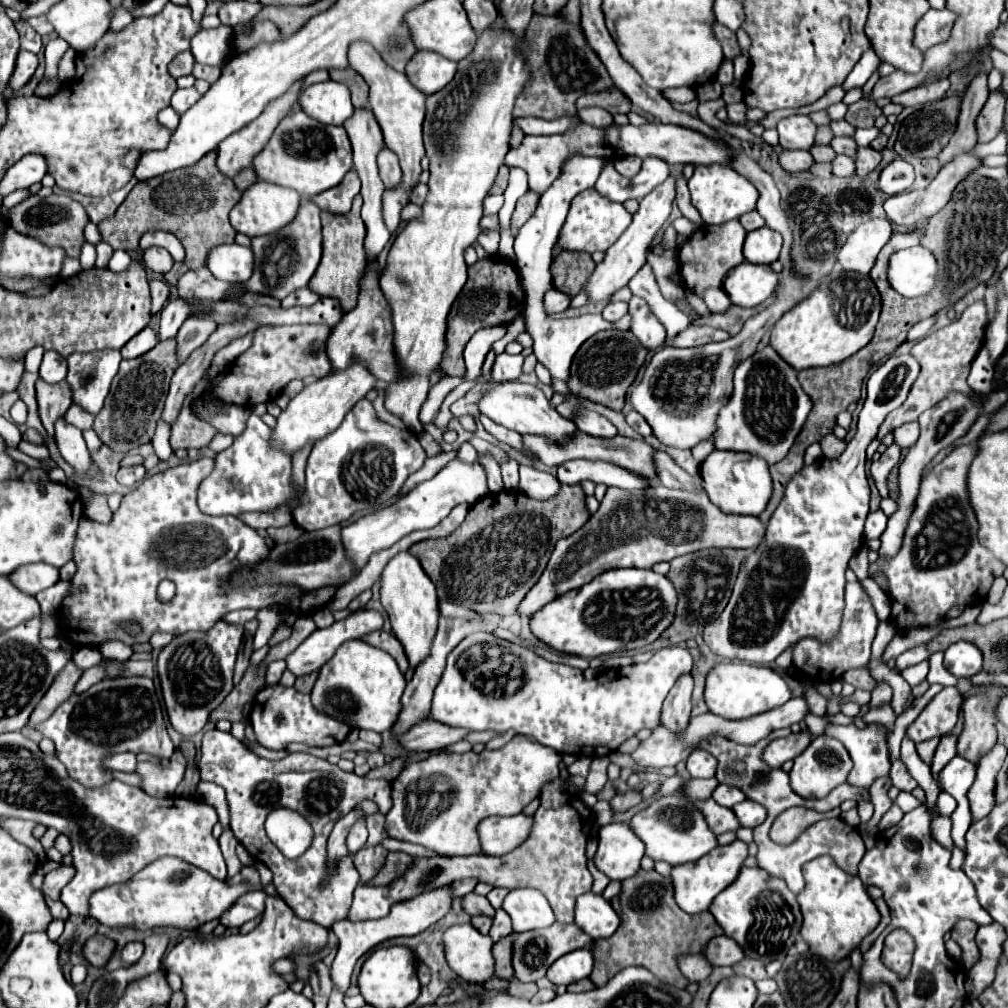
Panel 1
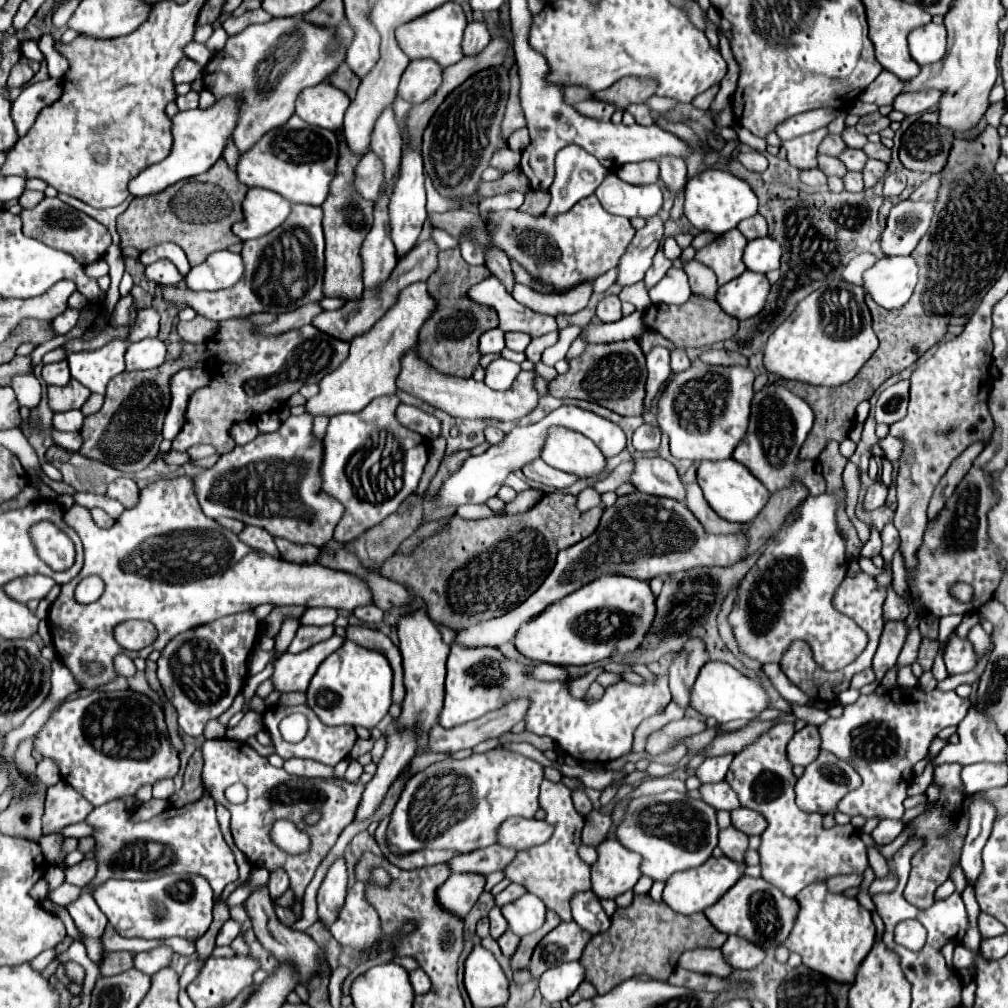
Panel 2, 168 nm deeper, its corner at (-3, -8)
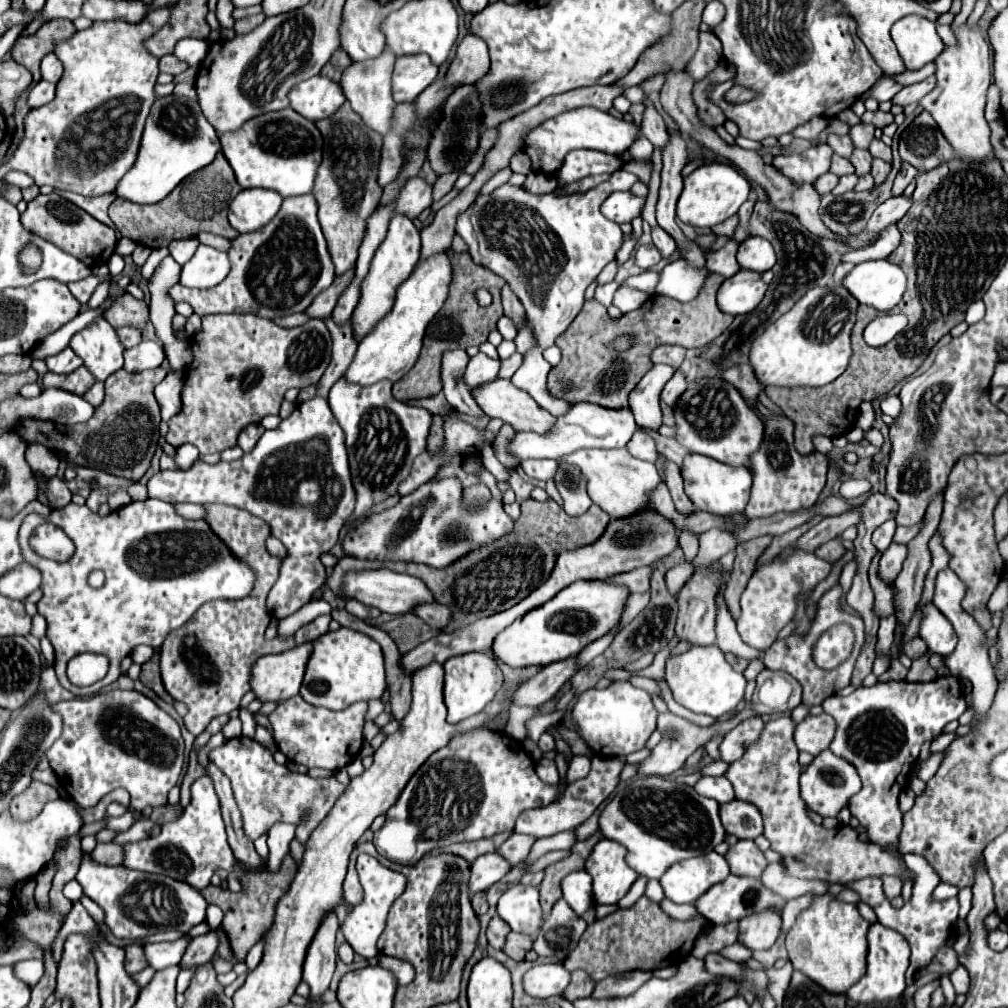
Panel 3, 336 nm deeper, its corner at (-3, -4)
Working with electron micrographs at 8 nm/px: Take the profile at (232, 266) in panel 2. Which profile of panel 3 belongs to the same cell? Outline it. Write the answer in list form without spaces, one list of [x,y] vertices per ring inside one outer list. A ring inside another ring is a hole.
[[[200,245],[194,257],[182,267],[180,283],[184,287],[196,287],[196,289],[210,289],[222,283],[222,279],[228,275],[230,263],[228,255],[224,251],[218,251],[214,247]]]

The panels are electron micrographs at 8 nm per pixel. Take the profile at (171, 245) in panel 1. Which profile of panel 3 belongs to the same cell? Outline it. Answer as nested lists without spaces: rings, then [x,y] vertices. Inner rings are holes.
[[[190,237],[190,239],[178,239],[178,241],[172,241],[170,245],[168,245],[168,249],[170,249],[170,255],[180,263],[180,265],[184,265],[188,259],[192,259],[192,255],[196,253],[196,249],[198,249],[198,239],[196,237]]]

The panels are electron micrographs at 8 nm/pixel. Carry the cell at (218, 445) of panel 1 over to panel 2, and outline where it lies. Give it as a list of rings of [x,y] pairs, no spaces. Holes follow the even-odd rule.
[[[196,445],[196,447],[190,447],[188,449],[188,455],[190,459],[202,459],[202,457],[210,457],[210,455],[216,455],[218,451],[210,445]]]

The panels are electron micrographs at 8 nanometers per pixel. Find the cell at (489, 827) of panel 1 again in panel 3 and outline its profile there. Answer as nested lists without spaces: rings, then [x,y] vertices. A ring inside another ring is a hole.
[[[600,755],[592,757],[592,767],[590,767],[590,773],[586,777],[570,783],[558,801],[552,801],[550,805],[540,807],[540,809],[528,809],[528,811],[524,811],[518,817],[514,831],[516,833],[526,833],[526,835],[532,835],[532,837],[540,839],[540,837],[552,837],[556,833],[576,829],[614,791],[614,787],[620,781],[620,771],[624,769],[624,765],[626,765],[626,761],[622,761],[618,757],[600,757]]]

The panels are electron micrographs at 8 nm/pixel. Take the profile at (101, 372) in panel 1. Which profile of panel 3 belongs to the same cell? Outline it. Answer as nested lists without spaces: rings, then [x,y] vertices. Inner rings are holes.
[[[96,317],[88,327],[74,333],[70,347],[82,357],[84,365],[98,381],[104,381],[108,375],[122,369],[124,349],[114,327],[104,317]]]

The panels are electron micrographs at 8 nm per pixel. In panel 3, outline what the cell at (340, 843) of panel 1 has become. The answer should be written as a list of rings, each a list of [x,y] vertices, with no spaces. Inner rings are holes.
[[[328,913],[314,941],[308,947],[302,979],[310,985],[310,997],[318,997],[330,985],[336,963],[336,945],[334,945],[336,931],[338,931],[336,913]]]

